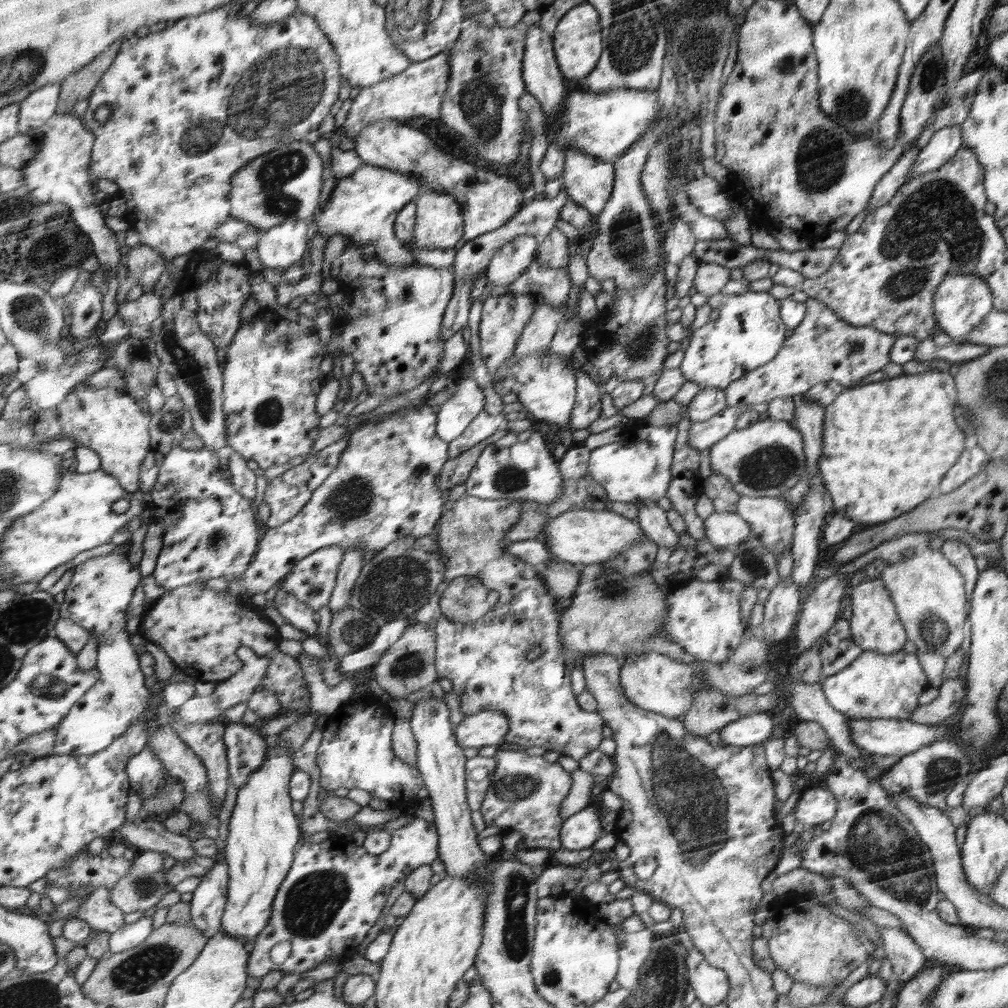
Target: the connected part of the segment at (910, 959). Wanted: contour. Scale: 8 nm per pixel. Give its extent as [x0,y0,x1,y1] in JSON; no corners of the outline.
[876,925,927,987]

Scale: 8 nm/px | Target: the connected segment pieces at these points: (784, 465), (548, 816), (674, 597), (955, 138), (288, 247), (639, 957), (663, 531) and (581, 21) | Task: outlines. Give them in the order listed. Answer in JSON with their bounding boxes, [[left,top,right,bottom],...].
[[710,419,807,497],[479,748,574,850],[662,579,746,665],[906,124,963,182],[257,219,309,271],[616,927,654,989],[638,500,680,552],[553,3,602,79]]

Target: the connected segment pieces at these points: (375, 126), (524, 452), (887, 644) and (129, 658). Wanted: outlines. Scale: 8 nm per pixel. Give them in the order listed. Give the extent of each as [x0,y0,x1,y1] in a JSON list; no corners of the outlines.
[[354,120,520,250],[464,430,562,504],[851,578,908,654],[55,550,152,756]]

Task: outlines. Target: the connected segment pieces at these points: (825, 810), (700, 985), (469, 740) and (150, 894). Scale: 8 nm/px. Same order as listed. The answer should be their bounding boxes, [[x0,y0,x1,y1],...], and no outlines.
[[792,787,836,828],[686,946,731,1007],[454,709,511,748],[113,851,176,912]]

